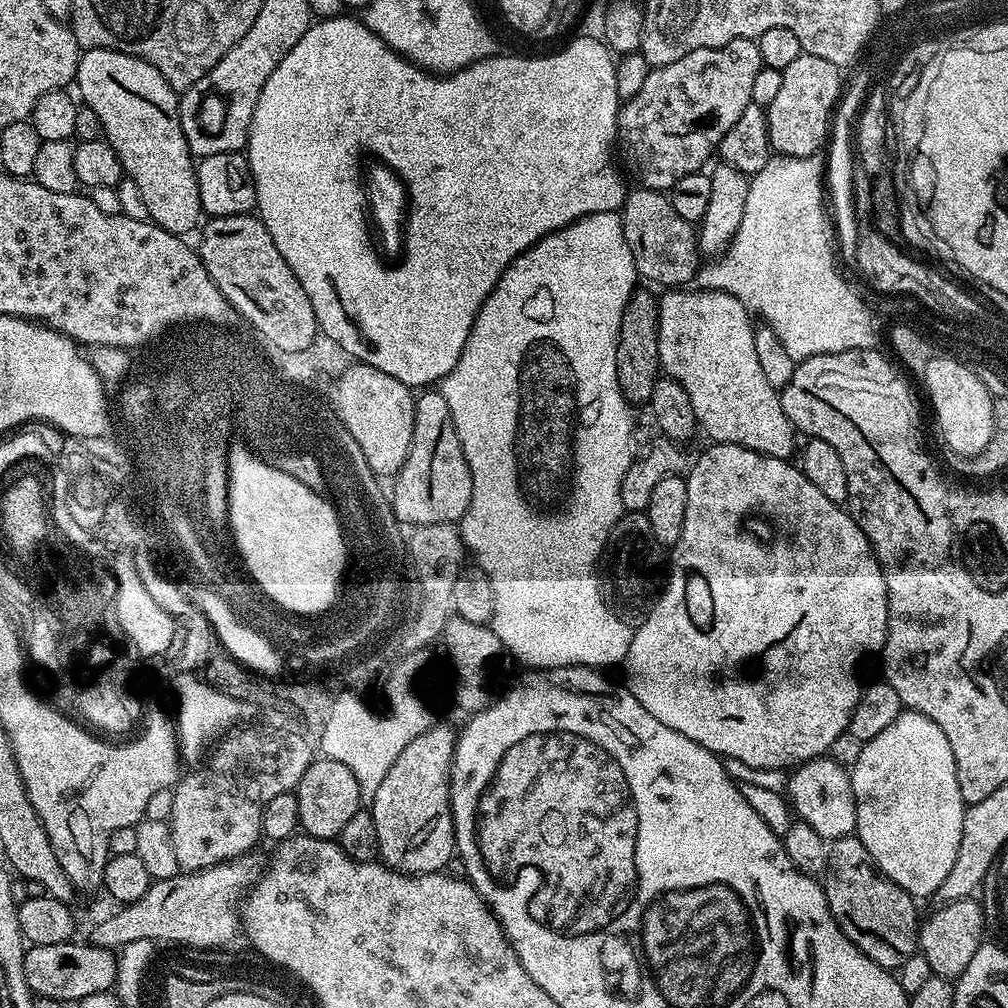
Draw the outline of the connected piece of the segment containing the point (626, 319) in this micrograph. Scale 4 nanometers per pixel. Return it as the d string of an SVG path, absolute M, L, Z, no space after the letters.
M637 290L626 302L620 333L616 339L616 369L618 370L618 386L622 394L633 405L651 401L652 391L656 381L661 379L660 351L658 338L660 337L660 305L657 297L648 292Z

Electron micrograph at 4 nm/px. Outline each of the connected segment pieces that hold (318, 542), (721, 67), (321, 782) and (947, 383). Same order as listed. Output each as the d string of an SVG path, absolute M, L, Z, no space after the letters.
M247 447L236 448L228 457L228 527L239 536L240 546L252 573L260 584L288 608L299 611L315 611L324 608L332 600L332 587L341 566L341 542L336 509L321 493L303 485L290 474L283 473L268 464Z
M735 40L726 42L726 46L694 50L678 58L678 62L653 67L646 82L642 82L642 90L623 101L620 117L616 119L619 151L620 148L624 151L624 160L640 179L637 181L646 188L667 190L678 178L701 171L719 149L724 135L738 122L742 110L752 103L750 89L754 86L754 74L758 74L761 66L756 40Z
M330 757L313 759L294 791L298 798L298 818L305 836L336 840L348 819L362 807L358 779L354 778L353 771L345 763Z
M934 358L922 375L932 399L932 412L940 427L940 436L948 443L949 453L957 456L978 456L990 442L994 434L993 395L980 380L978 374L971 372L962 362L950 358Z

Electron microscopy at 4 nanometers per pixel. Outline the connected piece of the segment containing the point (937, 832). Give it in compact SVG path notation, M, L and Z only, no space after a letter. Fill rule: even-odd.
M901 710L898 718L882 730L873 740L865 740L858 762L850 766L852 793L856 803L856 830L862 846L870 850L872 861L880 871L902 890L914 898L931 897L942 886L946 874L958 858L958 842L962 842L962 822L965 803L962 790L958 790L958 774L954 762L954 750L946 742L946 734L930 718L920 712Z

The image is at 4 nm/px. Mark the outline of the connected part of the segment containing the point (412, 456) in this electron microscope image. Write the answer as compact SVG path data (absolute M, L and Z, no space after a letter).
M424 390L415 397L414 426L410 438L410 450L406 454L406 462L396 473L394 483L396 489L390 492L392 516L397 521L405 520L408 526L418 524L456 524L463 521L468 512L472 497L472 475L456 433L456 427L450 414L450 406L446 406L443 391Z

